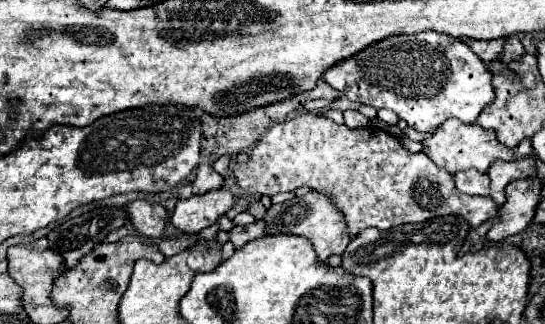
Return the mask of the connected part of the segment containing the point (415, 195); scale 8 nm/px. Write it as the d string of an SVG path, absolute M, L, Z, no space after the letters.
M304 113L298 117L292 117L284 123L274 125L260 143L252 149L250 161L246 165L234 167L234 175L238 185L246 193L258 193L258 195L276 195L282 191L294 191L298 187L308 187L314 191L322 191L332 199L336 209L346 217L348 235L356 237L360 231L376 227L376 229L392 229L404 223L422 223L434 217L446 217L456 215L470 223L470 227L478 227L486 219L496 217L498 205L490 197L476 197L460 193L454 185L454 179L448 171L434 165L424 153L410 153L402 147L402 143L370 125L362 129L350 129L346 125L338 125L332 119L320 115L320 113Z

